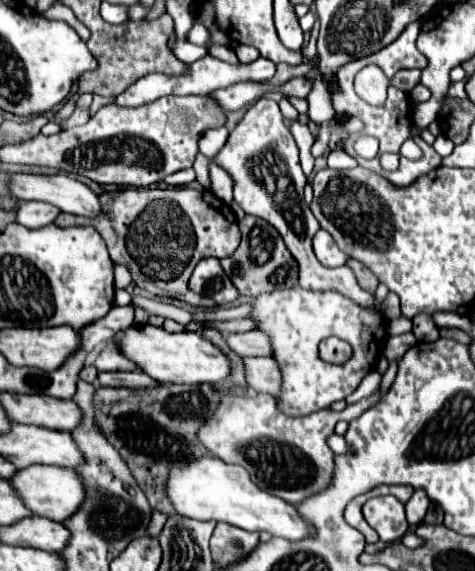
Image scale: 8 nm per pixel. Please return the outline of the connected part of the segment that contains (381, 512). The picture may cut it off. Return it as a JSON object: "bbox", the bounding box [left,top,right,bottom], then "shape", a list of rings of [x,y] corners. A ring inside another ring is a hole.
{"bbox":[362,497,408,541],"shape":[[[375,497],[368,500],[362,513],[369,525],[378,529],[382,541],[398,541],[408,531],[404,505],[395,497]]]}

